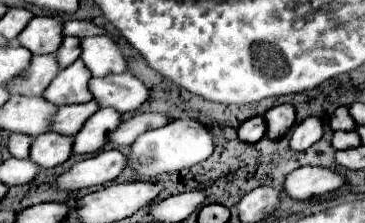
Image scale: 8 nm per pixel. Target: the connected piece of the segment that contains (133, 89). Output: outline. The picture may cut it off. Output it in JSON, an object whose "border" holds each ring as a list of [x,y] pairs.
{"border":[[[129,72],[91,78],[89,90],[93,94],[93,100],[101,108],[111,106],[121,114],[135,112],[149,98],[149,90],[145,88],[145,84]]]}

